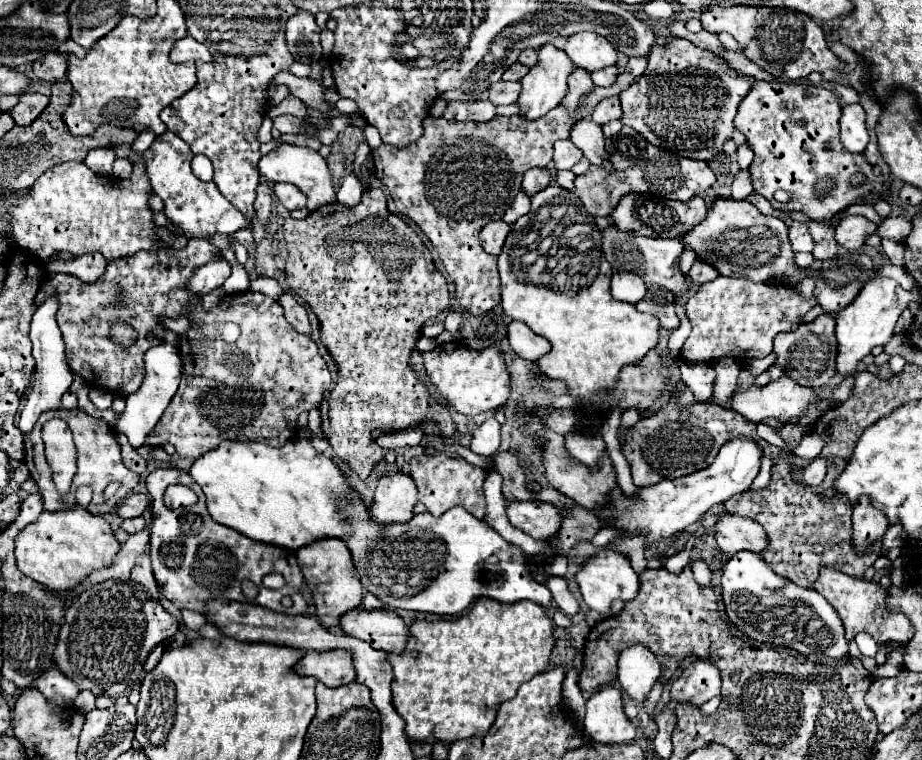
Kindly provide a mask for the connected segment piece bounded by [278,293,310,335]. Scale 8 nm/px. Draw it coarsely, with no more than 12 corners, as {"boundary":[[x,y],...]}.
{"boundary":[[290,293],[278,297],[288,321],[308,335],[308,313]]}

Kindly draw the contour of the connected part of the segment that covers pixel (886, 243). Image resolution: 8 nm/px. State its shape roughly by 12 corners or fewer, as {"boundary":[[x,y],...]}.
{"boundary":[[882,239],[884,253],[893,265],[903,266],[903,242]]}

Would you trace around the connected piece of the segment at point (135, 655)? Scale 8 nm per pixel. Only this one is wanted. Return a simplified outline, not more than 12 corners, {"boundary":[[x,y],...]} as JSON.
{"boundary":[[108,579],[66,609],[54,661],[128,697],[178,621]]}

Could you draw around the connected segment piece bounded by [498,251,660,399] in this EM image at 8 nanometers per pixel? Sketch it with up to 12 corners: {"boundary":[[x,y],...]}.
{"boundary":[[612,267],[566,295],[518,283],[502,307],[552,349],[536,363],[574,399],[610,398],[660,341],[650,313],[610,295]]}

